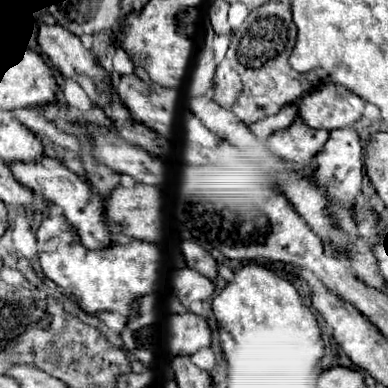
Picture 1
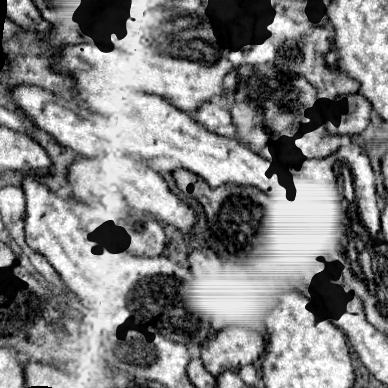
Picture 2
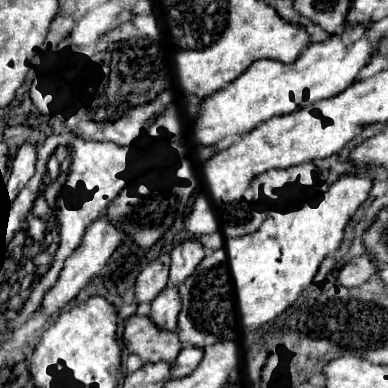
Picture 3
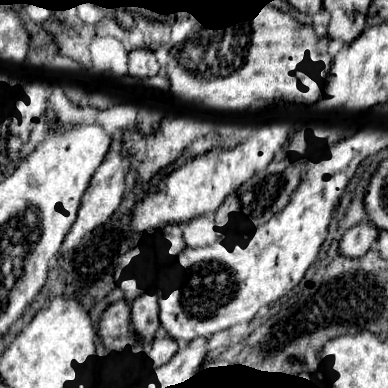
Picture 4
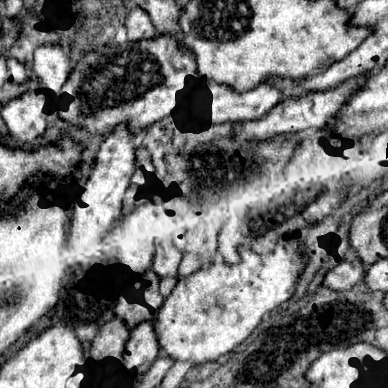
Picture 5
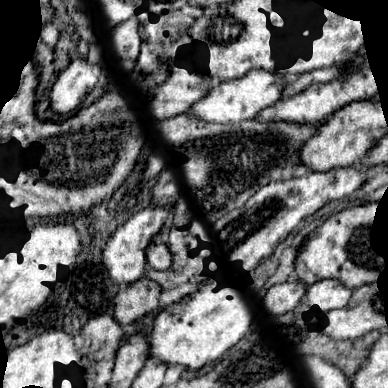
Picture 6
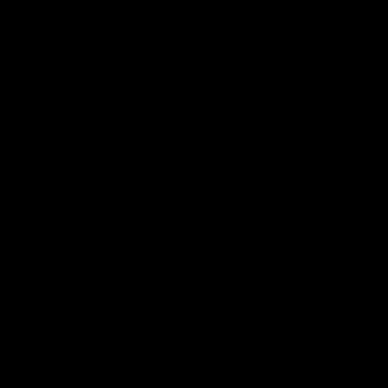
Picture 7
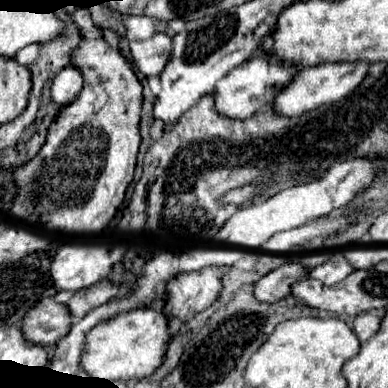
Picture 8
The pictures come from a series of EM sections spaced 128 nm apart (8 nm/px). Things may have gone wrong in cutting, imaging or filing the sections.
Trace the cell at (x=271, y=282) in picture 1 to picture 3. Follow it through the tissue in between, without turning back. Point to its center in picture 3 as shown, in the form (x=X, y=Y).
(x=77, y=361)

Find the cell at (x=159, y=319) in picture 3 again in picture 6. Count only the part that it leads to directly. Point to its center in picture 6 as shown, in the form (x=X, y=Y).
(x=131, y=356)

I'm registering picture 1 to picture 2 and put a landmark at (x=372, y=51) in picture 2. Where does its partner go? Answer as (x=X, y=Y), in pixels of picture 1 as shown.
(x=349, y=37)

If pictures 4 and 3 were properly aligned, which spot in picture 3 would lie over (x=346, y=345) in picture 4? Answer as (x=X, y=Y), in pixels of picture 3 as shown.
(x=323, y=366)

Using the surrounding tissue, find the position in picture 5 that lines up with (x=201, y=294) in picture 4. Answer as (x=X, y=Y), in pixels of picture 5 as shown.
(x=210, y=306)

